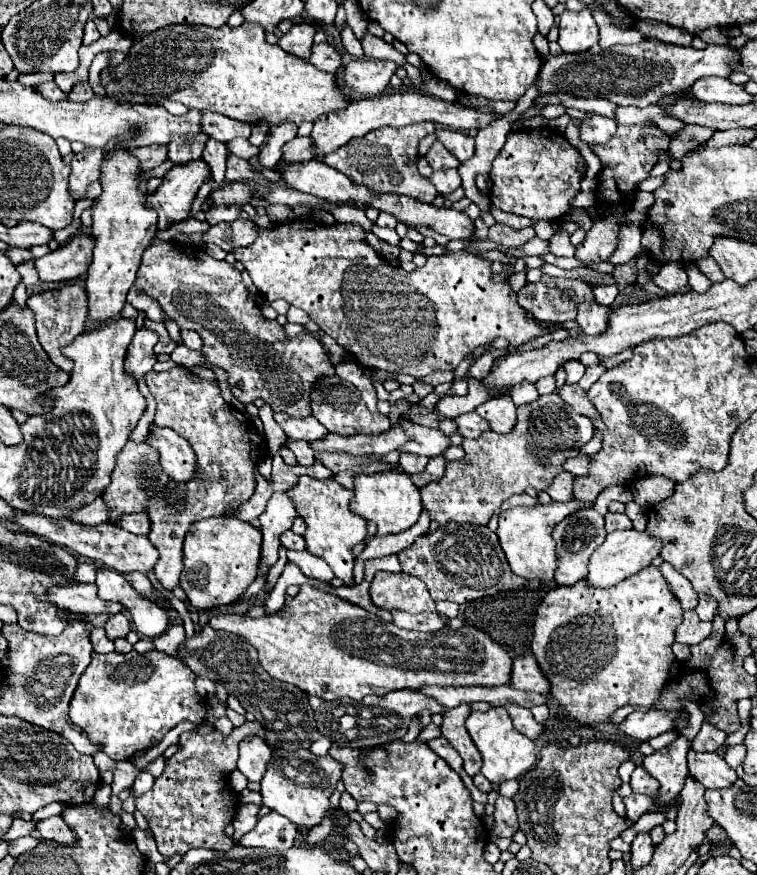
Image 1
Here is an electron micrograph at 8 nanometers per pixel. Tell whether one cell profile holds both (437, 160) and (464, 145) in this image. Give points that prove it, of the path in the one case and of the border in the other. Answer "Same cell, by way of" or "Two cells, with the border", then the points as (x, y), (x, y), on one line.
Two cells, with the border (436, 140), (439, 140), (440, 144), (443, 144), (444, 148), (447, 148), (449, 153), (459, 160), (460, 164)

